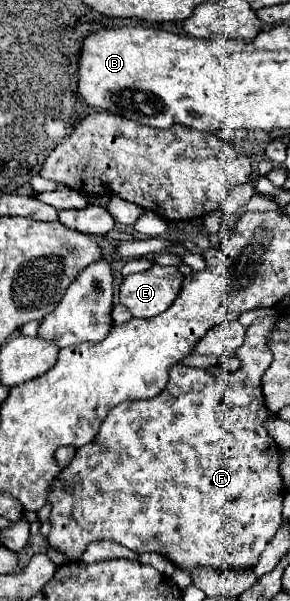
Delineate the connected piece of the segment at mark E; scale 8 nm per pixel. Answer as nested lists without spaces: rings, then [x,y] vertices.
[[[154,263],[148,271],[128,275],[122,281],[122,285],[120,285],[120,303],[126,305],[128,311],[134,317],[144,317],[144,319],[156,317],[156,315],[164,313],[174,303],[176,295],[182,289],[182,281],[184,281],[184,275],[180,273],[178,267],[166,267],[166,265]]]

